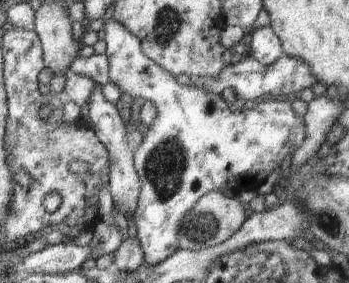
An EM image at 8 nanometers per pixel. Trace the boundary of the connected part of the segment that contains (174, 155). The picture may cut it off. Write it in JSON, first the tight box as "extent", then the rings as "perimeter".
{"extent":[103,18,306,266],"perimeter":[[[109,18],[104,21],[103,31],[105,31],[105,43],[106,56],[108,57],[109,77],[110,80],[117,85],[122,93],[128,93],[131,97],[134,97],[143,103],[150,101],[155,105],[159,122],[153,125],[150,130],[138,136],[137,143],[134,145],[134,168],[140,179],[140,194],[138,197],[138,206],[134,211],[133,219],[135,220],[135,227],[137,228],[137,239],[140,241],[140,246],[143,250],[143,259],[146,266],[156,266],[159,262],[169,259],[177,250],[179,243],[179,231],[181,219],[183,216],[196,204],[196,201],[203,197],[206,193],[213,190],[220,189],[232,189],[234,193],[249,191],[259,188],[259,186],[267,179],[274,178],[279,171],[283,159],[287,155],[292,155],[293,152],[302,144],[302,141],[306,136],[306,127],[302,117],[299,117],[291,107],[291,104],[287,101],[281,101],[276,99],[263,99],[258,101],[252,109],[246,111],[231,111],[230,104],[227,104],[223,97],[219,94],[206,92],[201,88],[195,87],[193,84],[179,84],[176,79],[176,74],[165,71],[160,65],[157,65],[152,59],[149,59],[142,51],[140,41],[135,37],[134,33],[131,33],[121,22],[115,21],[113,18]]]}

